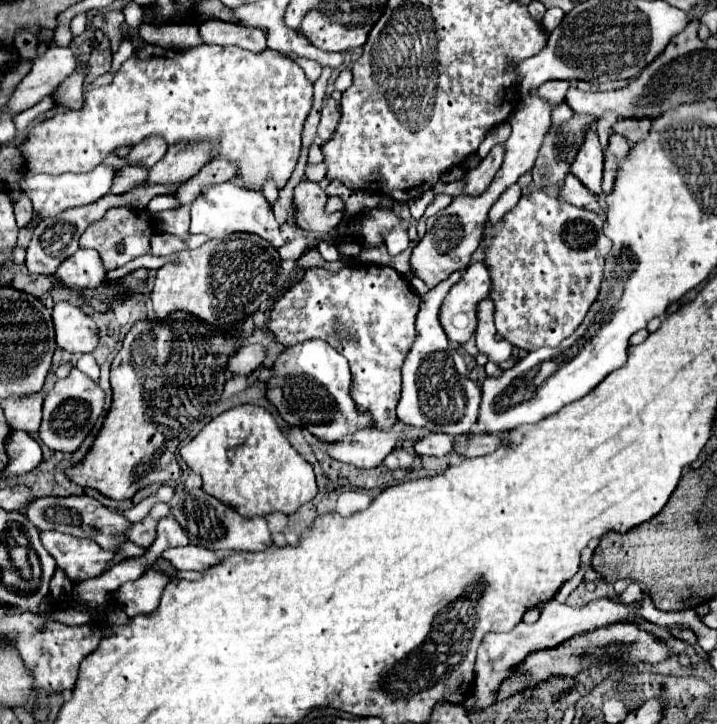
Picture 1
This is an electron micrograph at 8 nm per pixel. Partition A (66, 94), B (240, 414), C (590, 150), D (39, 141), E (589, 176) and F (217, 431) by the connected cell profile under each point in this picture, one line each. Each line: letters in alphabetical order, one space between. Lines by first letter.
A
B F
C E
D

